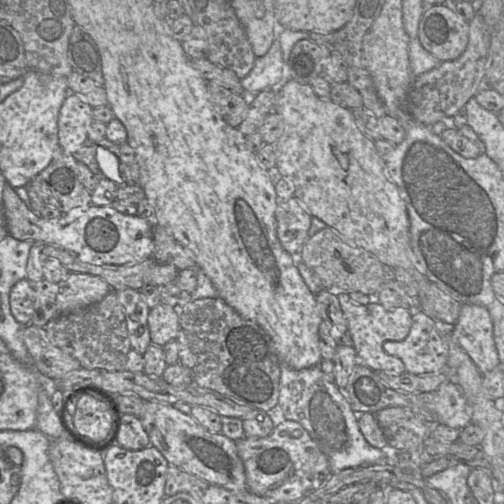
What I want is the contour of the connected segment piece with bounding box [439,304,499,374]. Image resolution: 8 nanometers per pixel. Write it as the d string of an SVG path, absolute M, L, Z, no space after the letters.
M463 304L456 323L439 325L439 328L443 333L452 332L454 340L470 356L482 374L499 364L493 322L485 307Z

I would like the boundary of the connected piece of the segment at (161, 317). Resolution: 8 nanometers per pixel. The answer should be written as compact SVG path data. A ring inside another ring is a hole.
M159 304L150 309L147 323L151 343L157 346L164 346L177 337L179 330L179 314L173 307Z

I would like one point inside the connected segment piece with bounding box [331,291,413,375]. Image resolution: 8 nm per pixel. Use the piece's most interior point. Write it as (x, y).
(370, 325)

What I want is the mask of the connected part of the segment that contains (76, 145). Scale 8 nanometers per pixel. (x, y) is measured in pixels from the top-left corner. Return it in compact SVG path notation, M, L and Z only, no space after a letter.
M69 93L58 116L59 147L65 155L73 155L87 141L87 133L93 123L93 107L79 95Z

